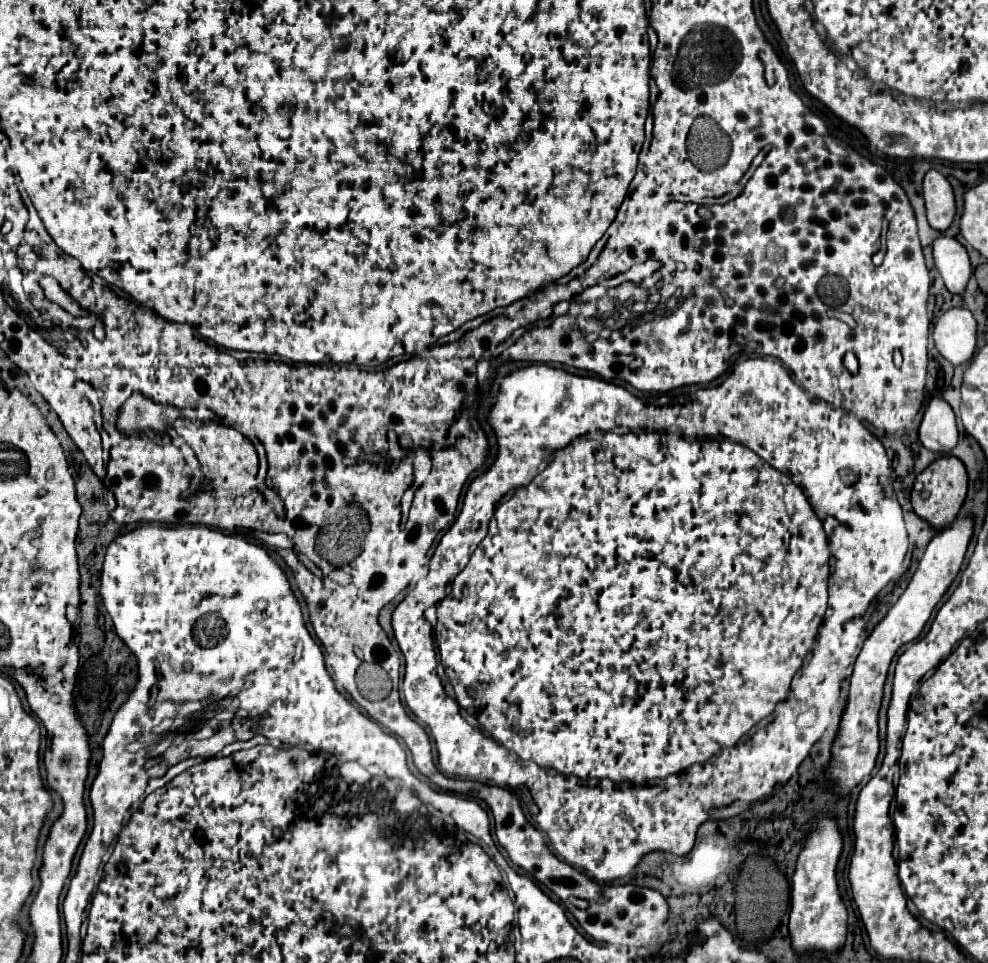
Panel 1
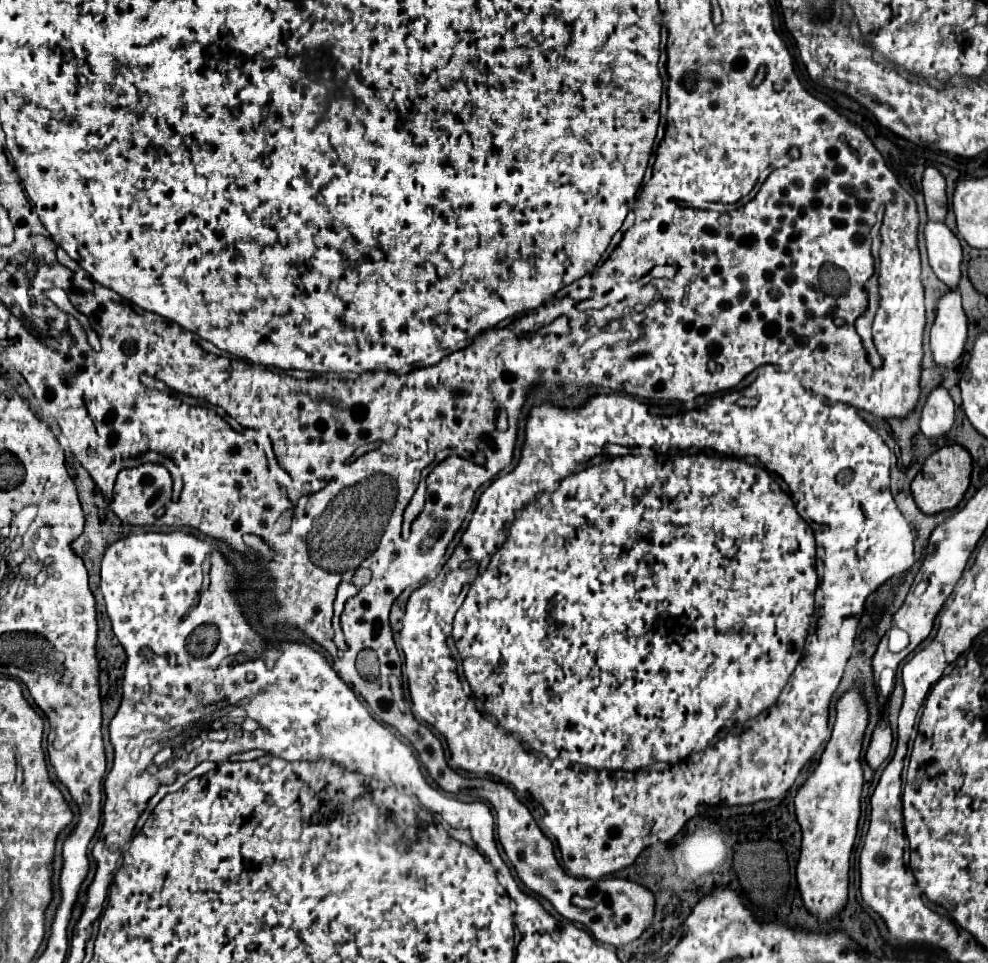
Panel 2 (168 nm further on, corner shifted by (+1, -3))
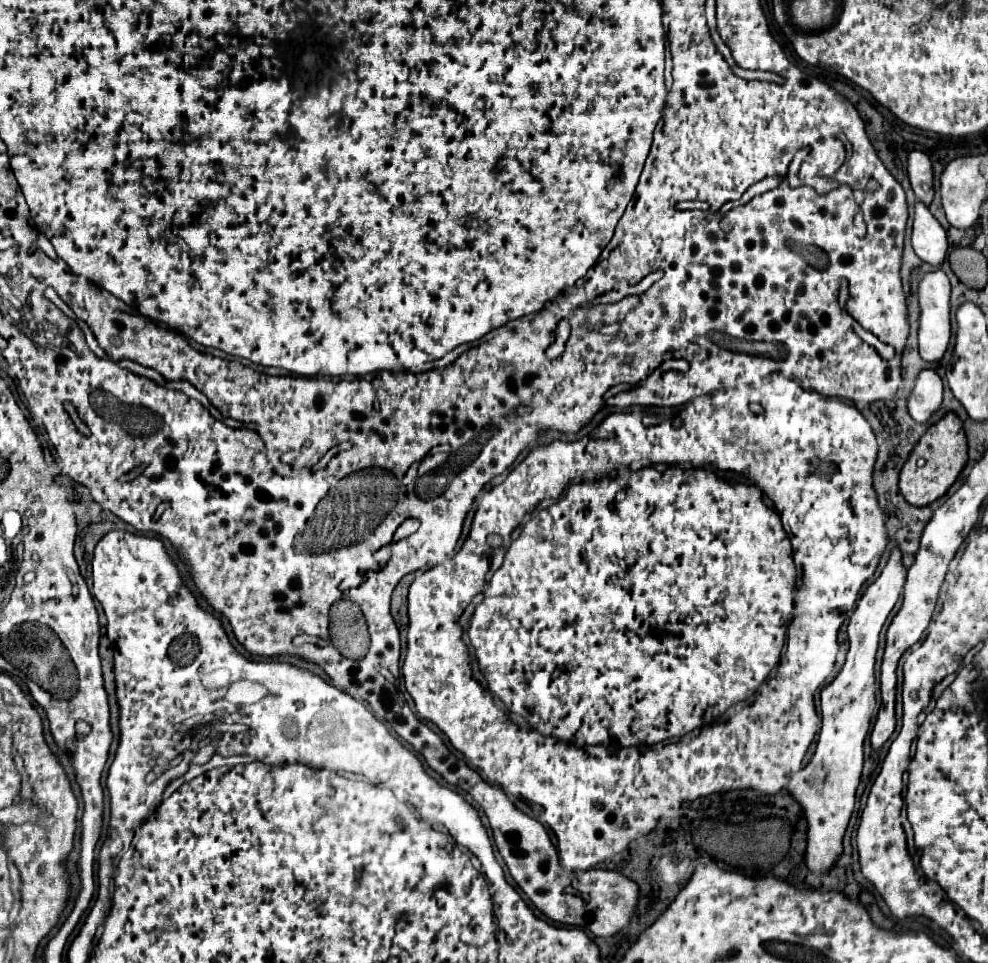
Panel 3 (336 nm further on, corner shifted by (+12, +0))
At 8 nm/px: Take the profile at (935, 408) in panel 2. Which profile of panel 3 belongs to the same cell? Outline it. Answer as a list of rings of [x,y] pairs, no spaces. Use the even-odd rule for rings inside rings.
[[[924,369],[908,399],[908,413],[916,423],[926,423],[942,405],[942,379],[936,371]]]

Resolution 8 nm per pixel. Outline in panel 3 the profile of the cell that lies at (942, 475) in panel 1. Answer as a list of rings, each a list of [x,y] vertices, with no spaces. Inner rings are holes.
[[[948,413],[944,419],[940,419],[936,425],[932,425],[922,435],[918,445],[910,453],[906,465],[902,467],[902,473],[900,473],[900,493],[914,507],[926,507],[926,505],[934,503],[956,481],[956,477],[960,475],[960,471],[966,465],[966,459],[968,459],[968,445],[966,445],[964,429],[960,425],[960,419],[954,413]]]

